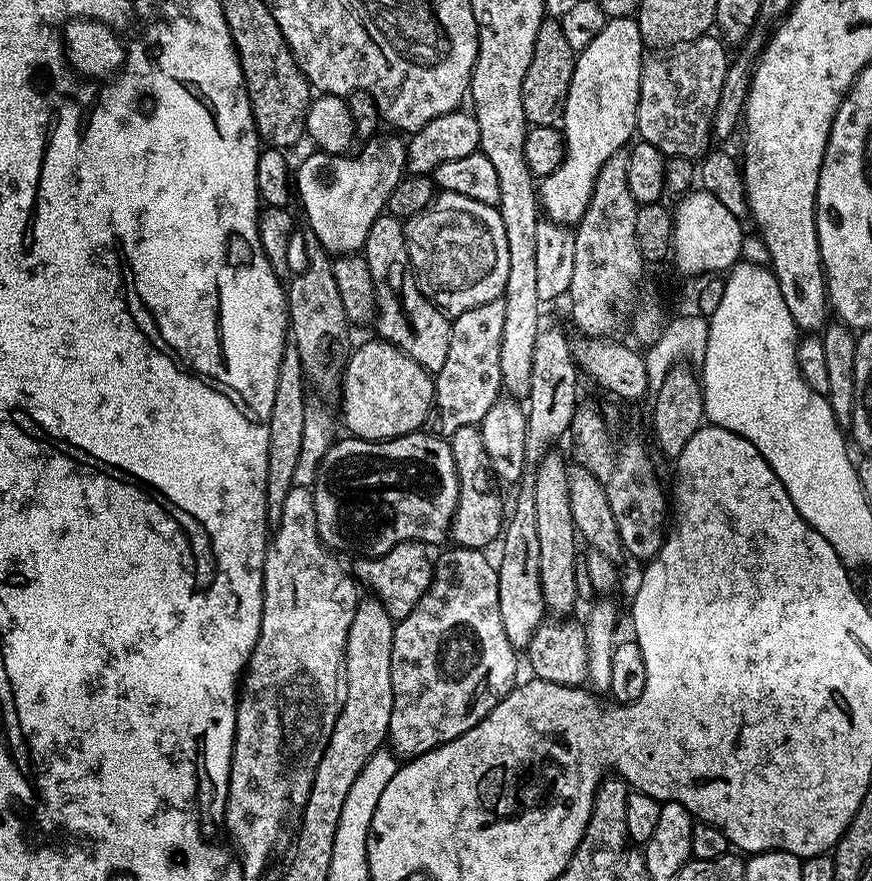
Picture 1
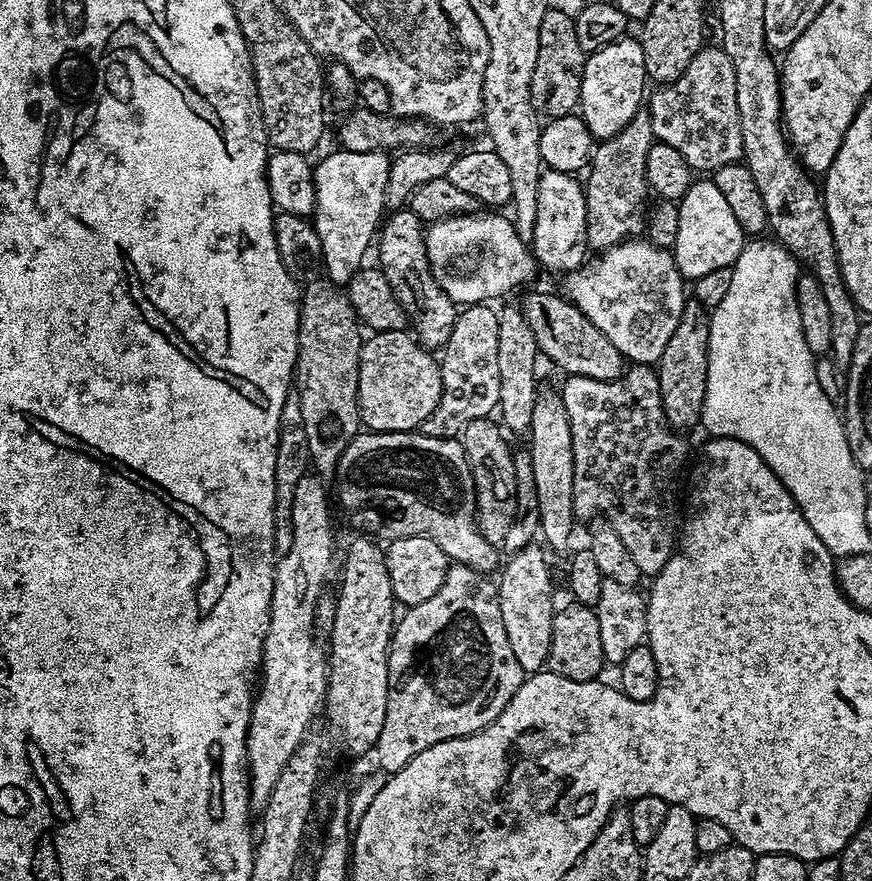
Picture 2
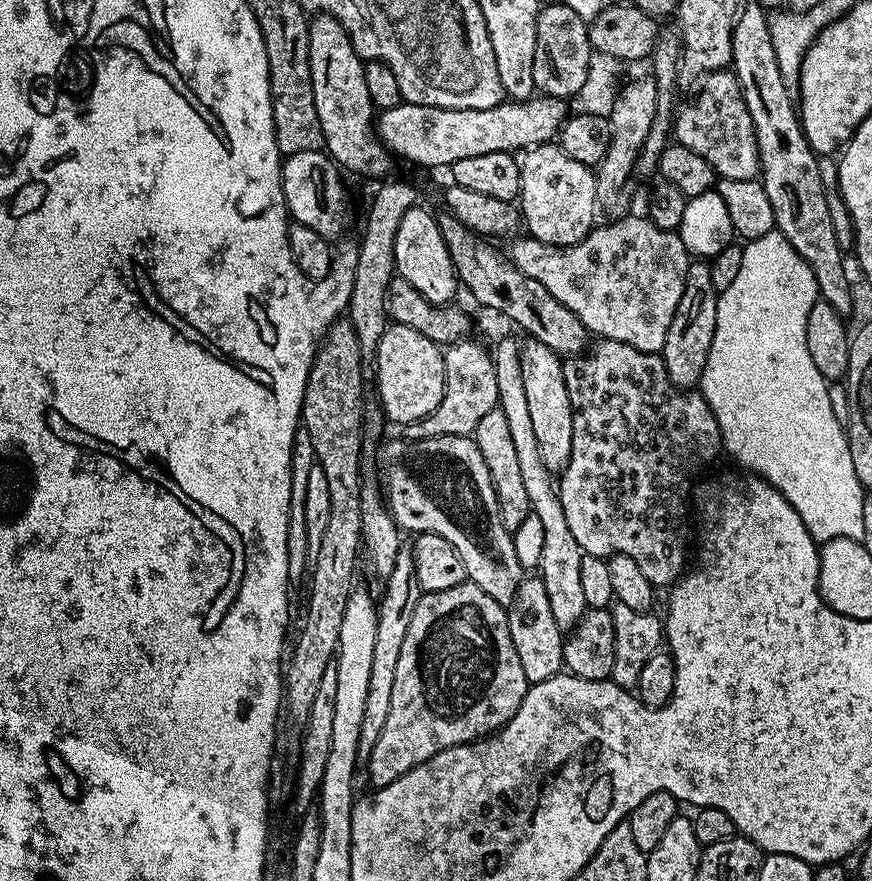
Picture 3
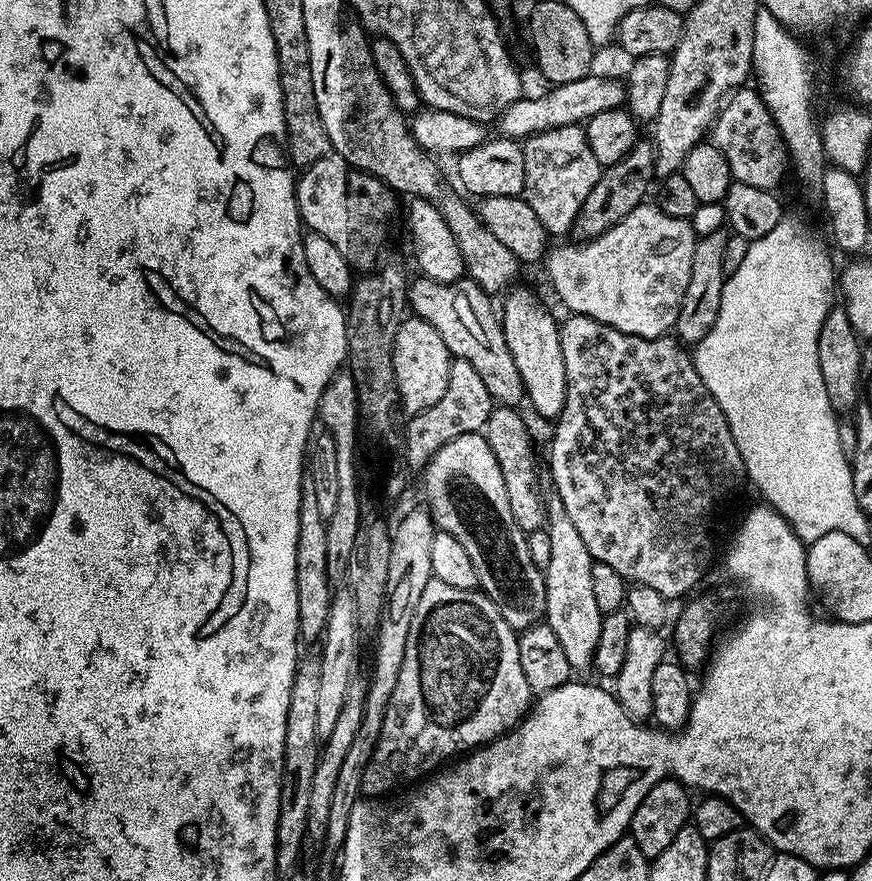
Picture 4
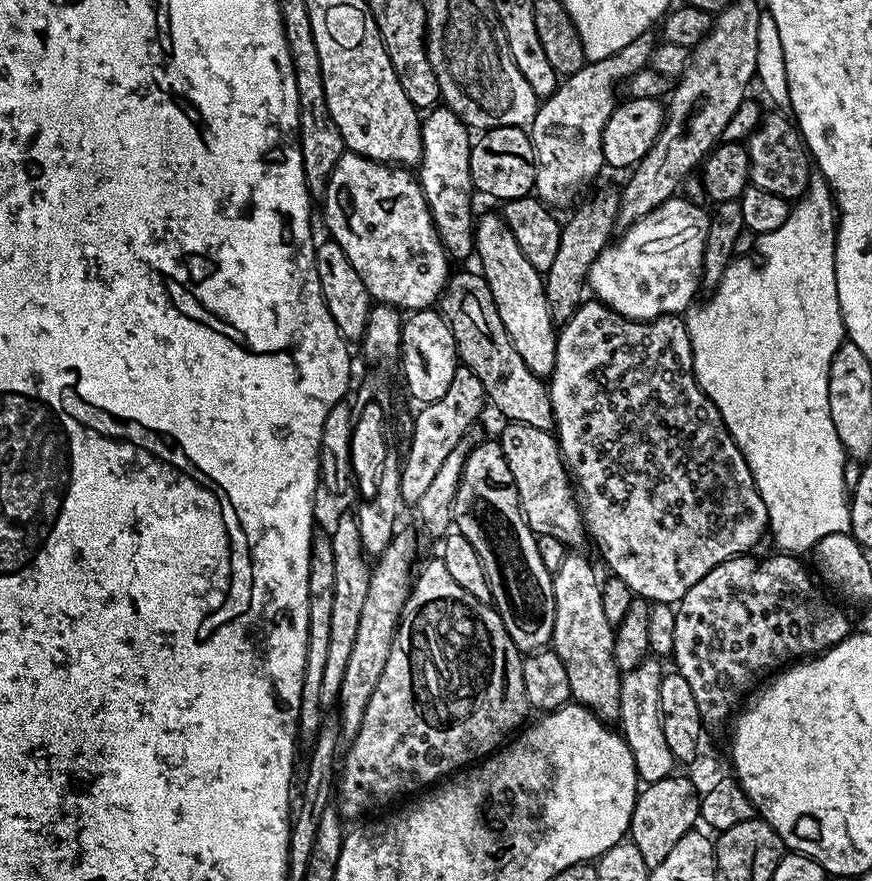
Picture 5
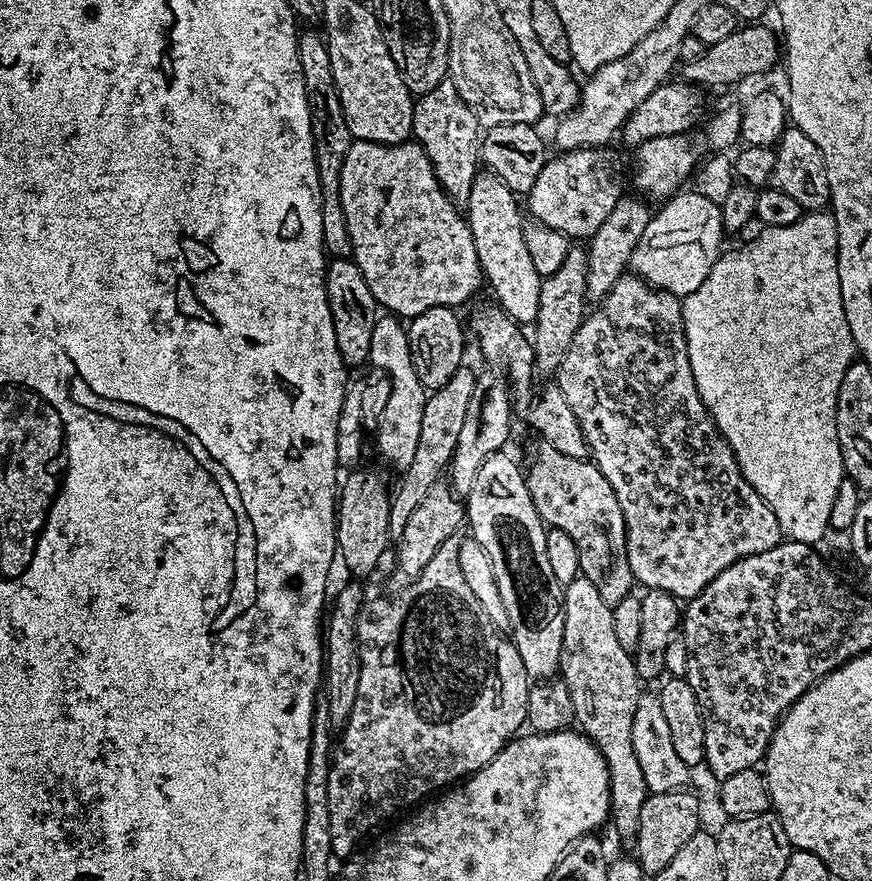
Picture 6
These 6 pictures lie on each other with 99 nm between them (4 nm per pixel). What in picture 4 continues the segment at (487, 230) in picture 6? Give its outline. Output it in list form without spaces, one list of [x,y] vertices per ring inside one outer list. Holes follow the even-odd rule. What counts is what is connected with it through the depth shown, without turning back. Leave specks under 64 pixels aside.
[[[513,287],[503,297],[502,323],[506,346],[514,358],[514,366],[518,366],[527,403],[532,403],[538,415],[552,422],[566,402],[566,362],[562,362],[560,324],[540,305],[539,298],[530,289],[518,287]]]

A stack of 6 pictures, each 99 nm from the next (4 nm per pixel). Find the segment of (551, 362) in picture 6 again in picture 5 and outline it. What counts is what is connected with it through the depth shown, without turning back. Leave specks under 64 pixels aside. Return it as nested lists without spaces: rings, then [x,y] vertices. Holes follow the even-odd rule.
[[[604,188],[582,203],[561,225],[557,255],[544,276],[544,289],[553,320],[568,320],[580,309],[586,296],[590,266],[594,266],[602,250],[613,239],[619,209],[620,192],[617,189]]]

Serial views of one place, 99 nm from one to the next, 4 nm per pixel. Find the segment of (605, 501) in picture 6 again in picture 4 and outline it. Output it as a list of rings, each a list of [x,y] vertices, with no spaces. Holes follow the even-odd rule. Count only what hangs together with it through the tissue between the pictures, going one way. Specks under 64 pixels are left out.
[[[493,407],[482,431],[486,442],[490,442],[490,450],[494,450],[494,458],[498,458],[502,482],[506,482],[506,499],[510,502],[510,514],[514,514],[514,522],[518,522],[520,529],[527,534],[541,527],[546,517],[542,488],[536,485],[536,452],[532,449],[532,436],[520,414],[515,408]]]

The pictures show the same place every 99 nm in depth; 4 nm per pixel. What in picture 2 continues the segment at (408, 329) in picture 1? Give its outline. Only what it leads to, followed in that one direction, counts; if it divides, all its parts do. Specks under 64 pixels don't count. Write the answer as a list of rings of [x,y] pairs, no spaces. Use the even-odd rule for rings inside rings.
[[[396,210],[391,215],[383,221],[378,232],[378,267],[396,292],[407,319],[416,323],[416,339],[429,350],[443,349],[444,343],[450,338],[450,330],[454,330],[458,306],[440,289],[430,270],[424,241],[425,225],[410,210]]]

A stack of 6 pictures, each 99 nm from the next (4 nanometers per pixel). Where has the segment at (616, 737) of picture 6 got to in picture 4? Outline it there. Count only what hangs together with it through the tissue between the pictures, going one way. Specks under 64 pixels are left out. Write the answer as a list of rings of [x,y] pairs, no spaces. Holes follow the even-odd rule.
[[[548,490],[543,493],[542,499],[546,531],[550,534],[550,566],[542,569],[546,586],[544,614],[550,630],[554,630],[558,643],[562,645],[562,651],[566,654],[566,662],[570,662],[573,673],[580,674],[580,672],[589,671],[592,668],[594,650],[598,646],[598,634],[604,621],[604,616],[598,610],[598,602],[594,598],[594,581],[590,578],[590,570],[594,561],[590,550],[586,550],[586,542],[582,542],[582,537],[579,536],[574,522],[570,522],[570,514],[566,514],[566,506],[562,506],[562,498],[558,498],[555,491]]]

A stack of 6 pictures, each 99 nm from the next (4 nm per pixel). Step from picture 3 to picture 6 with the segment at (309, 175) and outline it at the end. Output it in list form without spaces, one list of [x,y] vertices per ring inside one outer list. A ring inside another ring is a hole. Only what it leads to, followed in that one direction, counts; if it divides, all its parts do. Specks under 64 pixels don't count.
[[[353,140],[350,150],[346,150],[346,158],[342,162],[340,197],[342,198],[342,214],[346,214],[346,230],[350,230],[351,259],[356,261],[358,270],[362,270],[362,278],[366,278],[366,286],[370,286],[370,294],[374,294],[376,303],[381,309],[401,318],[411,318],[431,308],[455,309],[456,304],[466,303],[479,290],[480,284],[482,288],[484,272],[480,269],[478,250],[474,250],[474,238],[470,234],[470,226],[462,215],[461,209],[453,204],[451,198],[442,190],[442,186],[434,174],[434,166],[421,144],[415,142],[375,144],[369,140]]]

